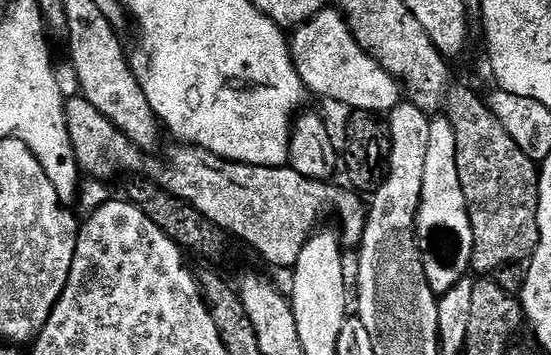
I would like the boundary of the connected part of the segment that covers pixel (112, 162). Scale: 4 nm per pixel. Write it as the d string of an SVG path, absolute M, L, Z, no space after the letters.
M75 94L72 100L70 97L66 101L65 109L75 160L88 177L107 182L110 181L110 176L119 176L122 172L142 173L139 172L143 168L144 153L141 149L124 132L117 130L89 101L83 99L82 95Z

